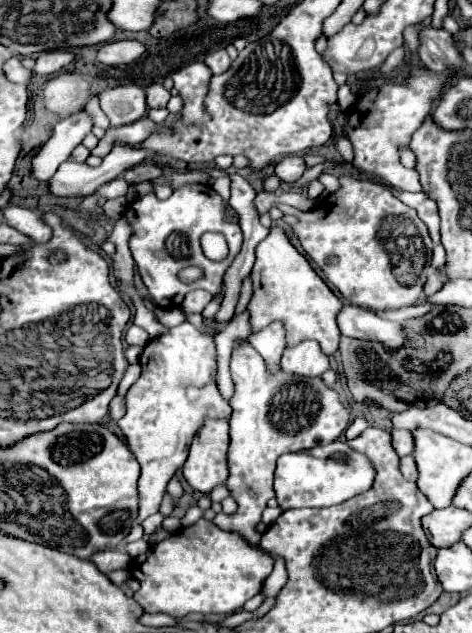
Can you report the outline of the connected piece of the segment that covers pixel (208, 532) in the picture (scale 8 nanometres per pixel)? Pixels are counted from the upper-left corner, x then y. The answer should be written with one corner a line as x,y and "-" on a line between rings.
199,519
193,527
185,527
177,533
173,533
169,539
151,545
151,549
139,557
135,557
129,565
131,575
141,583
141,589
135,593
135,601
147,611
147,613
167,613
171,617
187,617
191,613
227,613
241,609
245,601
255,597
263,581
273,571
273,559
249,543
245,543
239,535
227,533
217,529
211,521

